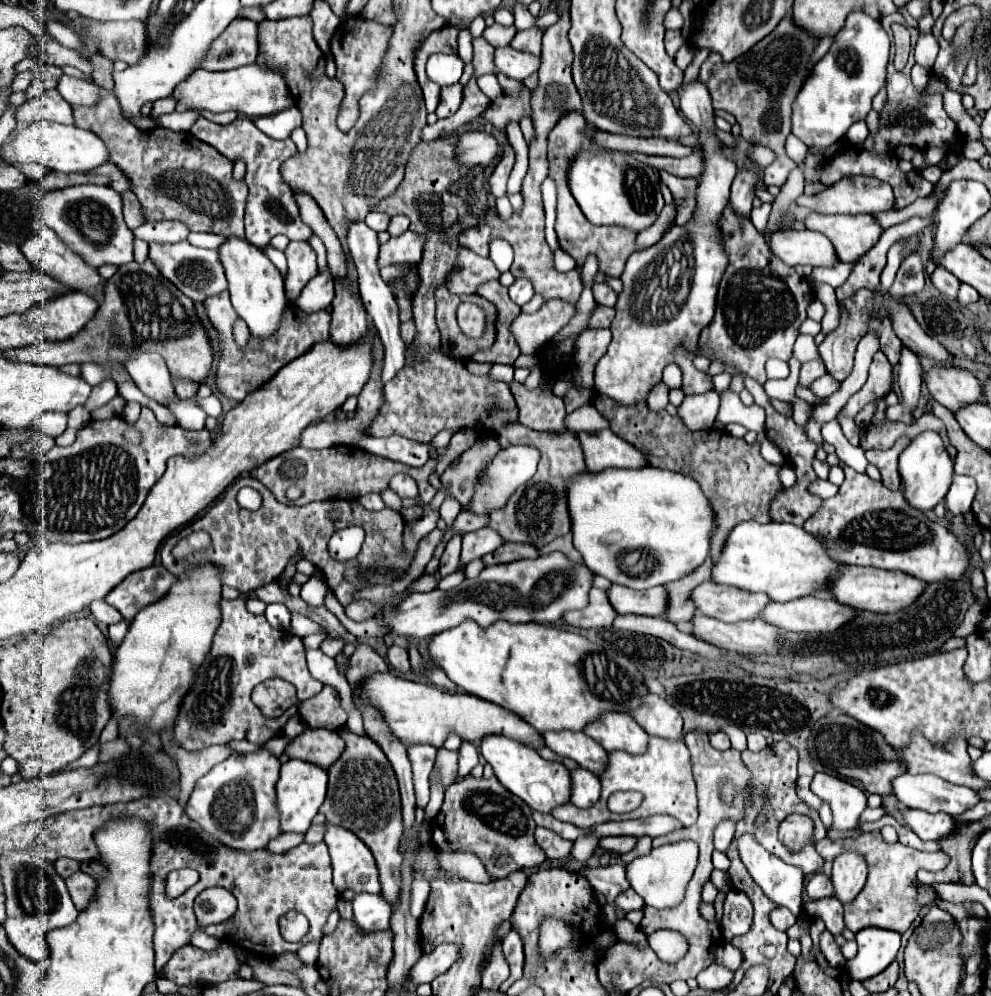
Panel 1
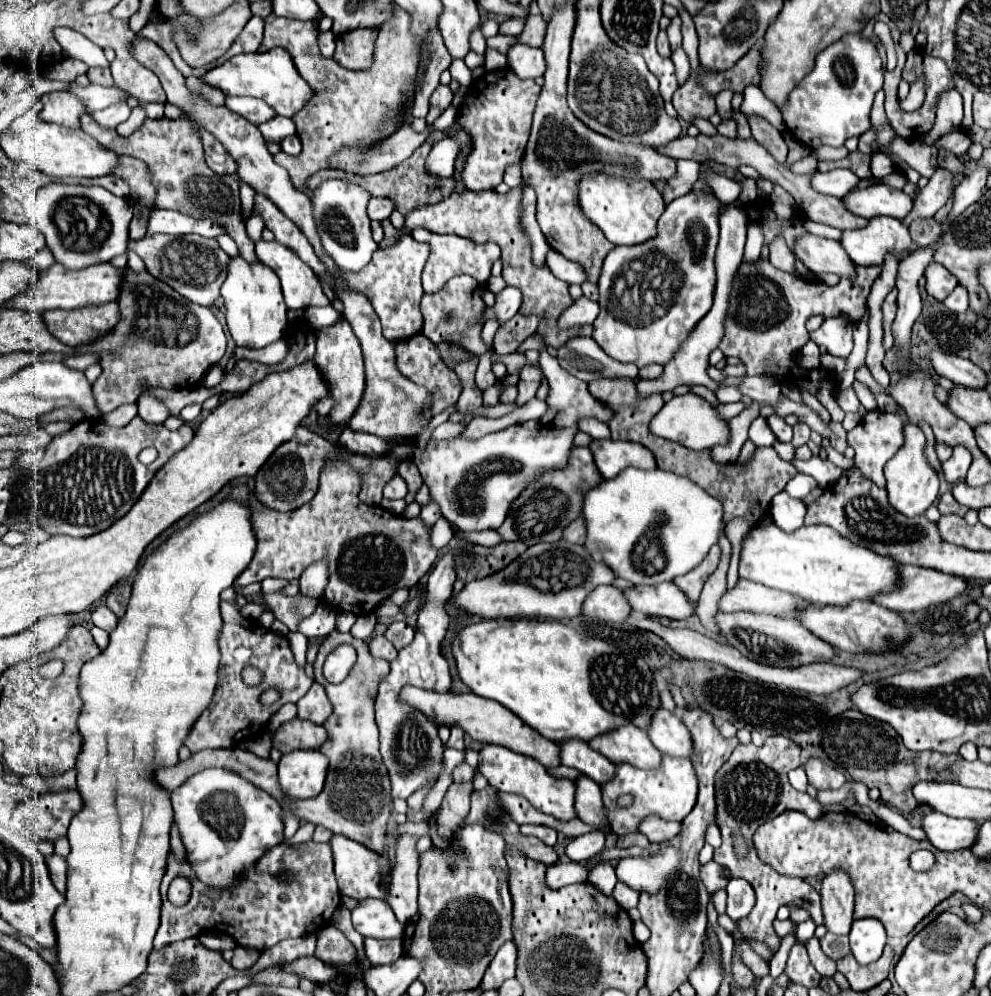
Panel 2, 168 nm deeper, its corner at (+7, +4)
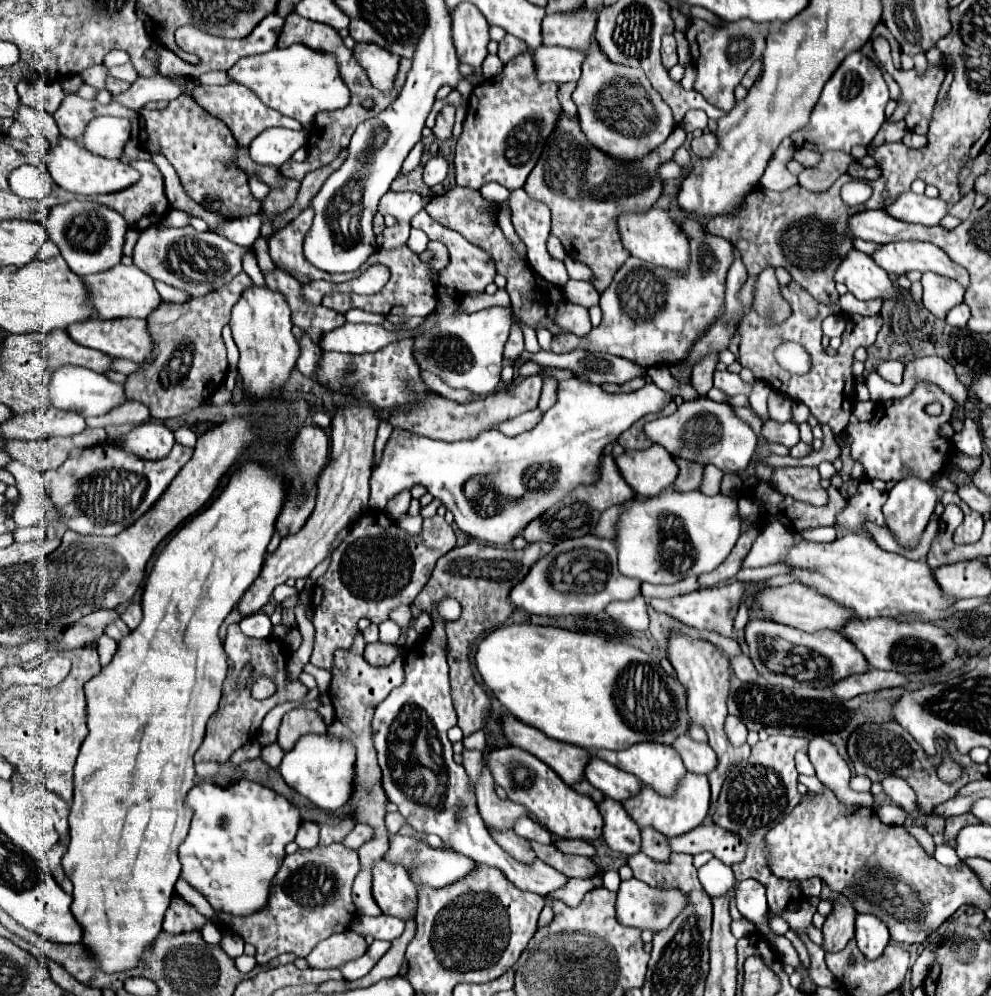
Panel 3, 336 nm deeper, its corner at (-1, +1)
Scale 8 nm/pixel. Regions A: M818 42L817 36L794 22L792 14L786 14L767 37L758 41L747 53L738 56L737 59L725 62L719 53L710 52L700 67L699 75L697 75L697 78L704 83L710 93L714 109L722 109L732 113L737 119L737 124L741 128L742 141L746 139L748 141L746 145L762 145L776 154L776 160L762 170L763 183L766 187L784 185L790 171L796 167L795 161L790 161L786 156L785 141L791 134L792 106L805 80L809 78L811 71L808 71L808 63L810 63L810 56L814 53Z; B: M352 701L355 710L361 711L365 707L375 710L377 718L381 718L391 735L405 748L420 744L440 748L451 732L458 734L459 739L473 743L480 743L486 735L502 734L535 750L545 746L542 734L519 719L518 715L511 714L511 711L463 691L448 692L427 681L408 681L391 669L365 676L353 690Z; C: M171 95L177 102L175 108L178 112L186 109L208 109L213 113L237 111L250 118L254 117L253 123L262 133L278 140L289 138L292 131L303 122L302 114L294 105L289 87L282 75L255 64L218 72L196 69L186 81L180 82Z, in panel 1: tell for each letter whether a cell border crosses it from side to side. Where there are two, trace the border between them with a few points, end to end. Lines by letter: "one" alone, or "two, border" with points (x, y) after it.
A: one
B: one
C: two, border (293, 105), (274, 112), (255, 118)

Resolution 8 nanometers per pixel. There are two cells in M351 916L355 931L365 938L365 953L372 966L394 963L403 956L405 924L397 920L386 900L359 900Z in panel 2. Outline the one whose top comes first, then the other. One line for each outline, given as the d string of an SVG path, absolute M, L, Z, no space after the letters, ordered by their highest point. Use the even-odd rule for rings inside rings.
M359 900L359 904L351 910L351 916L355 931L364 938L394 939L404 935L405 924L397 920L386 900Z
M367 937L364 942L365 953L372 966L394 963L403 956L404 941L402 938L374 939Z

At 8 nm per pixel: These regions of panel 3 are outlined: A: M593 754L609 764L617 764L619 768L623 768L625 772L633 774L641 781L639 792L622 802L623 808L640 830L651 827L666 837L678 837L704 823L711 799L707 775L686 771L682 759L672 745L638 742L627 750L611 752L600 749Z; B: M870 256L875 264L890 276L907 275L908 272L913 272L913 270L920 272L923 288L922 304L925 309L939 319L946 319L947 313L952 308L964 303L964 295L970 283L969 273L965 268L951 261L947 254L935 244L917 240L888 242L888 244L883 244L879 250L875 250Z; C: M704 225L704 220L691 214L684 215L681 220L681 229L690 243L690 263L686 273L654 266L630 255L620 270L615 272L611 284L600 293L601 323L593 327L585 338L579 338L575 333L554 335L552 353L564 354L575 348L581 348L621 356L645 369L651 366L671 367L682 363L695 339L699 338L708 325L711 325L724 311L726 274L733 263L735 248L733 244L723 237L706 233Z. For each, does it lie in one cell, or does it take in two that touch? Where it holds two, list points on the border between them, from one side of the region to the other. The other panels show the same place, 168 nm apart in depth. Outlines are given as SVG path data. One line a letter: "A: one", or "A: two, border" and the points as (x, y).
A: two, border (686, 771), (673, 792), (668, 795), (657, 792), (649, 785), (642, 785)
B: two, border (922, 274), (925, 271), (934, 271), (955, 279), (966, 288)
C: one

